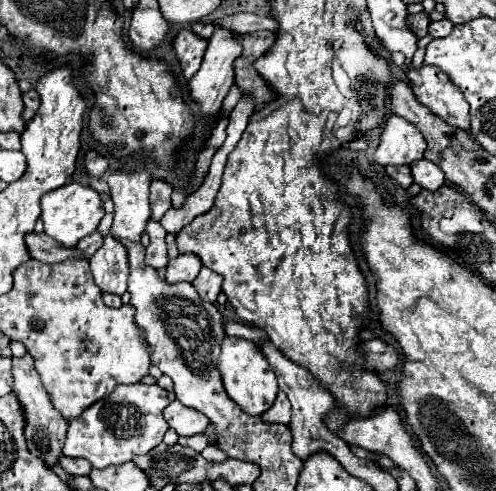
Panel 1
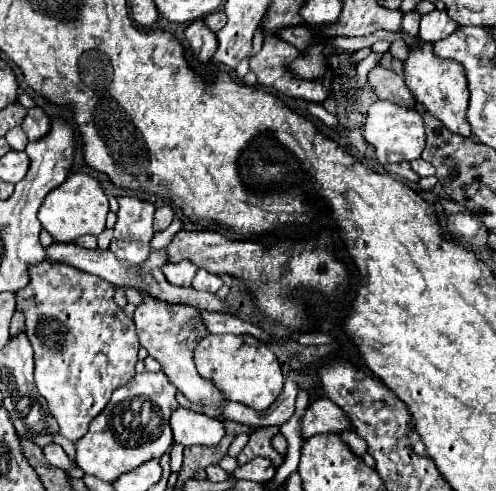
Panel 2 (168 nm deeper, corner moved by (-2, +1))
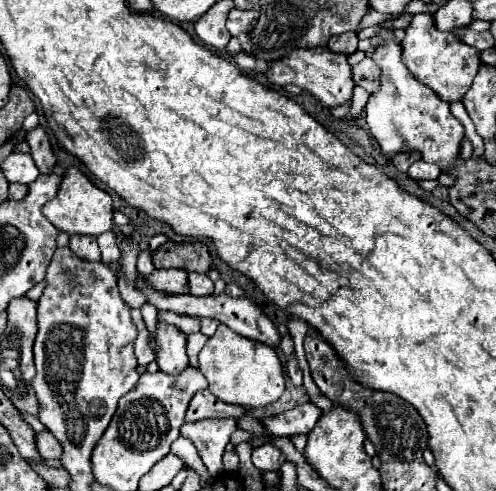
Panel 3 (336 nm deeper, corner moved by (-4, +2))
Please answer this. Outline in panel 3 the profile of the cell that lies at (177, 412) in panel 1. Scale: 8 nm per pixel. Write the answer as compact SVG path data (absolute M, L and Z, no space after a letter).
M234 418L224 420L198 420L192 424L184 424L180 428L180 436L194 442L204 466L208 472L222 472L222 454L230 440L230 434L236 430Z

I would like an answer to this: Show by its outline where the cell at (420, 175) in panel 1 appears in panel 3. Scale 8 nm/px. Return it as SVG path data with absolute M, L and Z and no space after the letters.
M416 160L410 168L408 168L408 176L414 180L436 180L440 174L440 166L438 164L428 164L424 160Z

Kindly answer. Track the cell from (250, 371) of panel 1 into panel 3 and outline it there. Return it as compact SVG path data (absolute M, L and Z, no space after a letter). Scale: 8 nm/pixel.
M220 324L216 334L208 338L206 346L198 354L200 372L208 380L208 390L228 404L238 404L244 408L262 408L276 402L284 392L284 372L280 358L268 344L258 344L256 340L244 338Z

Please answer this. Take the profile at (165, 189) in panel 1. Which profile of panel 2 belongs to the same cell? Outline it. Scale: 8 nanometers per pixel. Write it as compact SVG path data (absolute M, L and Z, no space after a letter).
M160 207L156 209L156 215L154 215L154 229L156 231L164 231L170 223L172 223L174 215L172 215L172 209L170 207Z

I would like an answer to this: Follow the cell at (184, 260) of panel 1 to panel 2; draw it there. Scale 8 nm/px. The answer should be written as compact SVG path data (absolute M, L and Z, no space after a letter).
M182 261L182 263L168 263L168 265L162 265L162 271L166 275L166 279L172 283L172 285L182 285L182 287L188 287L194 279L194 273L198 271L198 267L190 261Z

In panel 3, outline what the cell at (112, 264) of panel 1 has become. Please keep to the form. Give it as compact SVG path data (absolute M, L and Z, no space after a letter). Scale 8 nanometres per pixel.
M146 302L140 310L142 310L142 316L144 316L144 322L146 322L148 332L152 332L152 330L154 330L154 326L156 326L156 316L158 316L156 308L154 308L150 302Z

